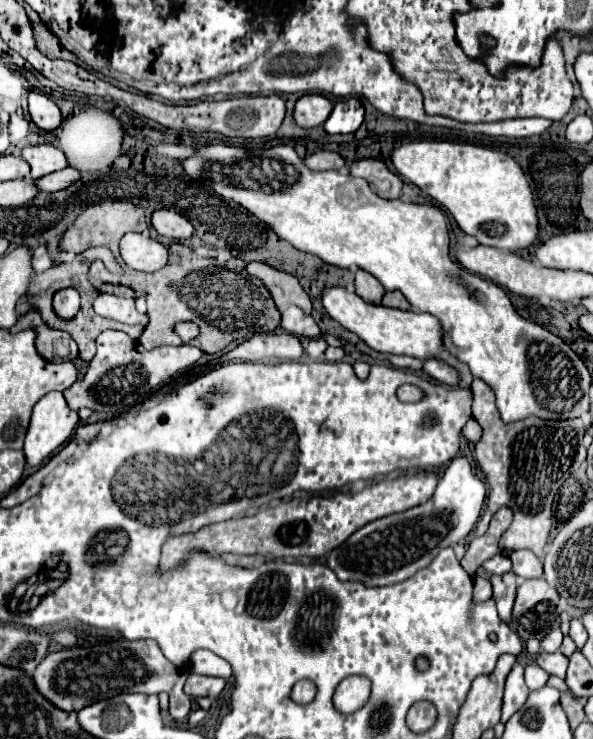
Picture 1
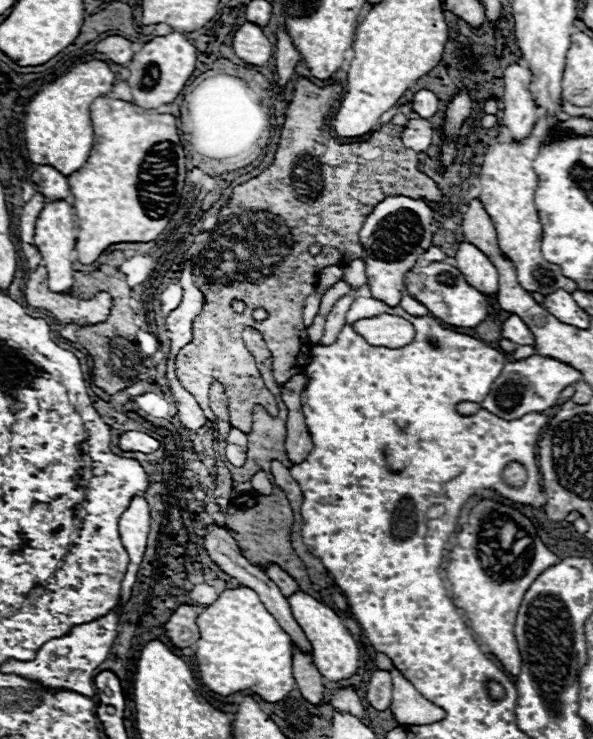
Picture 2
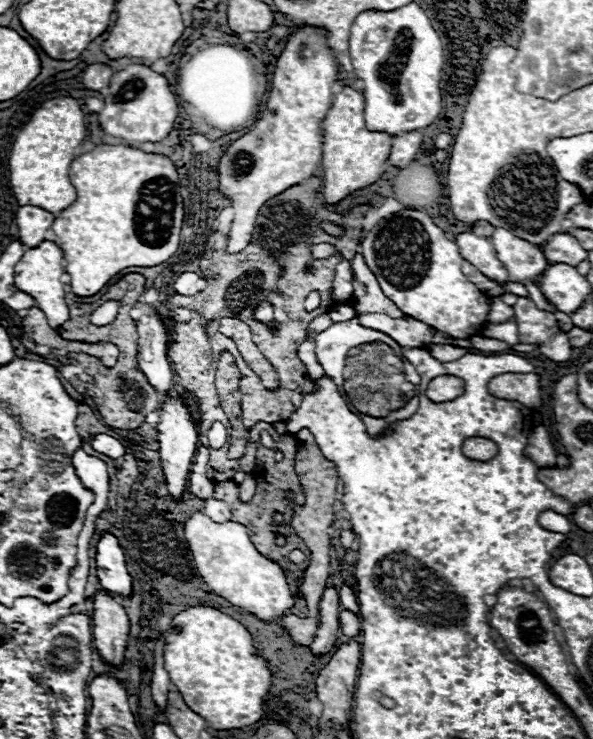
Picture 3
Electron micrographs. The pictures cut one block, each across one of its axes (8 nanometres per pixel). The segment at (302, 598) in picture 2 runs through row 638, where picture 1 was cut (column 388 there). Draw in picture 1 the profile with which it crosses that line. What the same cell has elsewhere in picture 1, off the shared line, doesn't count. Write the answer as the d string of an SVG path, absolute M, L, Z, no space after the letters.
M326 288L324 294L322 294L322 304L324 304L326 312L336 322L340 322L350 332L358 334L376 352L398 354L398 356L414 356L418 360L432 360L434 358L434 360L446 362L448 366L456 368L456 372L460 374L460 378L458 378L460 388L468 388L472 384L472 374L470 374L468 366L460 364L444 348L444 344L442 344L444 330L442 330L440 322L434 316L412 312L412 310L404 312L404 310L394 310L394 308L386 308L386 306L372 306L372 304L364 302L358 294L348 292L344 288Z

